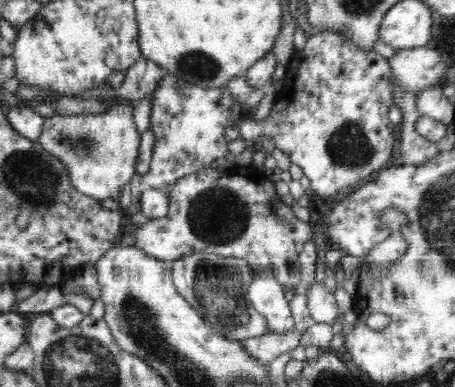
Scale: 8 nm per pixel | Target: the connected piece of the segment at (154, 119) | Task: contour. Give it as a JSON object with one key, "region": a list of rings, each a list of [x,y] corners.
{"region":[[[165,74],[152,93],[150,130],[154,133],[154,146],[150,168],[143,174],[145,185],[151,189],[163,188],[207,167],[229,152],[225,129],[236,116],[235,98],[228,86],[202,88]]]}

